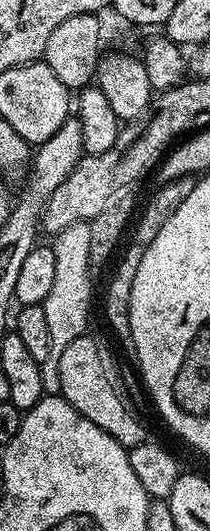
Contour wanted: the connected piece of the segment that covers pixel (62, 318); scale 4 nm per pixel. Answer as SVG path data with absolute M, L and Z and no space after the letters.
M84 222L65 226L53 238L53 247L57 254L57 267L53 287L49 289L49 298L45 298L42 304L45 310L45 318L49 325L49 358L41 365L41 378L43 379L43 391L47 394L58 393L61 386L61 350L73 342L73 338L84 335L88 331L87 319L91 316L91 259L89 258L89 246L91 245L91 225Z

